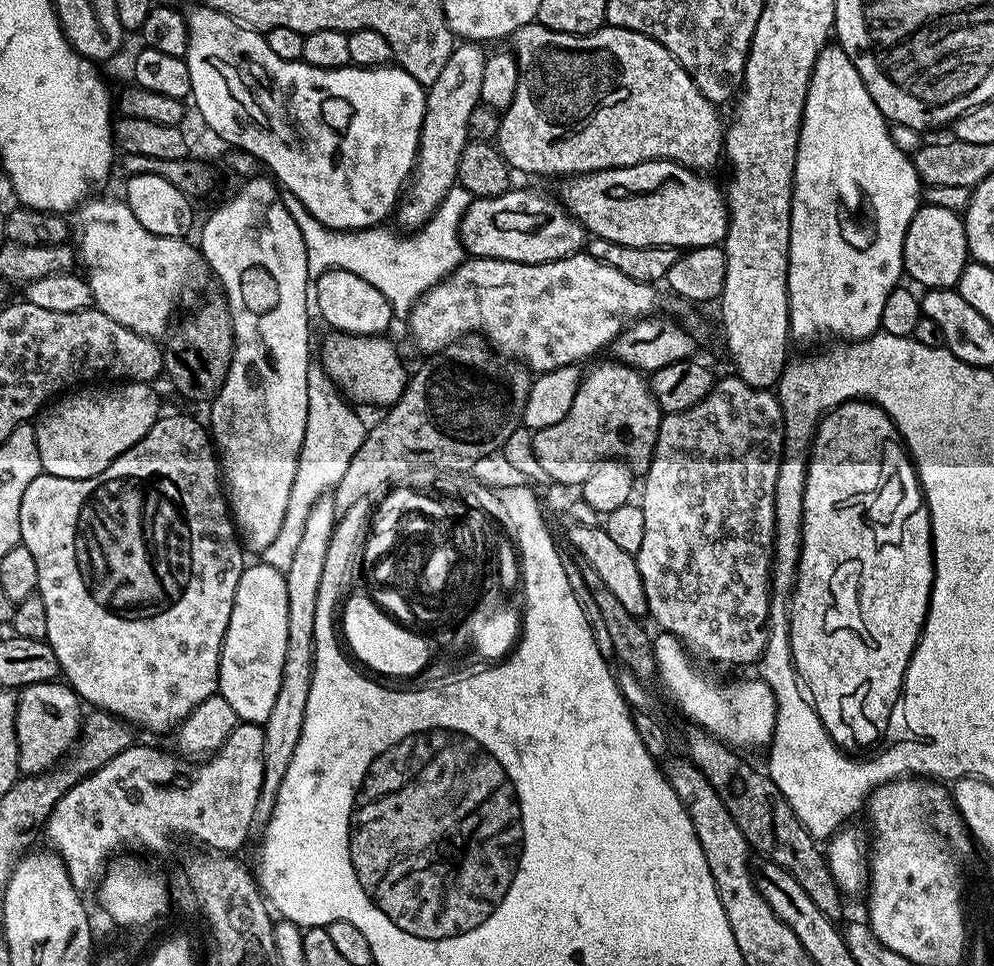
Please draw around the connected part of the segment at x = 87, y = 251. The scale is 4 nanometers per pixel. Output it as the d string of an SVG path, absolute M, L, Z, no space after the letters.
M89 199L70 224L79 263L80 260L84 263L82 272L90 286L92 303L99 312L140 336L163 337L173 323L176 299L202 269L202 257L193 245L191 248L187 244L187 239L159 236L142 226L127 203L96 199Z

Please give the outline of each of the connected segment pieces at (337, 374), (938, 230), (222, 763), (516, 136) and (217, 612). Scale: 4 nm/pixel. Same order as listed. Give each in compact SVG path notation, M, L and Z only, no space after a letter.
M339 332L329 335L322 346L320 364L337 387L349 399L378 404L381 408L392 407L404 393L410 378L395 346L381 335L357 336Z
M929 203L921 206L906 230L904 270L907 279L912 279L913 285L921 284L921 289L924 290L956 288L962 270L968 263L970 263L968 239L961 213Z
M237 723L236 729L226 738L226 742L222 742L220 748L211 753L207 758L192 759L181 758L175 751L163 752L160 748L147 748L140 742L133 743L132 747L122 750L122 754L114 754L114 758L110 758L110 762L106 762L106 766L102 766L98 770L94 770L86 778L82 778L70 790L66 790L66 794L62 794L62 798L52 808L52 813L48 816L46 825L46 833L48 832L48 840L51 851L56 852L62 858L62 862L66 866L66 870L70 874L70 882L74 882L74 886L81 890L87 890L88 887L95 885L101 874L105 871L106 865L115 857L115 852L119 848L134 846L136 848L144 847L148 852L164 852L168 848L168 843L172 840L172 835L177 832L180 836L189 836L192 840L197 840L197 845L203 846L205 849L213 852L222 852L225 854L236 854L236 851L243 846L248 840L248 827L254 824L254 806L258 804L258 794L262 786L262 746L264 745L264 729L259 724Z
M535 22L520 27L512 36L512 50L516 53L516 61L520 68L521 80L515 91L514 102L500 117L500 135L498 147L508 163L509 169L520 172L564 172L563 174L579 174L581 172L601 172L607 168L625 168L641 164L647 160L672 160L684 168L691 168L693 172L707 173L707 168L715 166L722 160L722 149L724 146L724 133L726 131L725 121L720 121L717 105L711 104L696 88L692 76L683 68L679 62L654 39L634 30L625 28L613 28L605 26L597 32L591 32L585 36L574 34L562 34L550 30Z
M164 414L161 415L159 420L154 422L154 426L150 426L146 438L142 438L133 448L126 450L114 462L110 462L110 466L106 466L106 470L102 470L102 474L91 476L90 478L82 478L81 480L78 478L54 478L53 476L43 474L38 478L34 478L34 482L30 482L30 486L26 486L26 494L22 494L20 543L26 545L30 550L30 554L34 554L34 562L38 565L38 595L42 598L42 606L46 606L48 645L52 647L54 654L58 658L63 679L68 687L75 690L77 696L80 697L85 705L92 704L88 706L101 712L109 712L111 716L117 716L119 720L124 720L137 729L145 728L148 732L164 732L167 728L172 730L179 726L192 713L194 706L206 702L206 698L217 695L220 687L220 651L224 645L226 626L230 622L230 610L234 610L234 594L238 590L238 578L242 578L246 567L246 559L244 560L246 552L242 547L242 541L230 515L226 492L222 487L222 469L218 463L218 453L214 447L214 441L209 429L205 425L203 428L198 421L191 420L188 416L168 416L168 414Z

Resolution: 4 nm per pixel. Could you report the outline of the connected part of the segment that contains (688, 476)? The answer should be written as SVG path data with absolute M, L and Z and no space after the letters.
M729 374L725 380L717 379L712 386L712 392L706 398L702 398L702 402L698 402L694 406L690 406L690 410L682 410L681 412L669 412L661 419L660 429L658 430L658 442L654 446L654 454L652 460L648 463L644 476L644 493L638 496L638 505L642 510L645 529L643 531L643 541L641 549L635 554L636 565L638 566L638 574L642 574L642 590L646 590L646 602L648 603L648 616L656 619L656 628L674 634L689 649L697 648L704 656L709 656L712 660L717 660L720 664L752 664L755 665L759 661L760 655L764 652L764 647L768 641L768 615L770 614L770 602L772 601L772 543L774 542L774 490L778 486L778 466L784 457L784 415L782 414L782 406L780 399L776 397L775 391L766 388L751 388L746 386L746 382L742 382L740 377L735 374Z

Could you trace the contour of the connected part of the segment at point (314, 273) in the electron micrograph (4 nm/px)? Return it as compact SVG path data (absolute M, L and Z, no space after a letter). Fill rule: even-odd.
M457 186L449 190L423 228L407 234L391 232L388 226L339 232L322 226L322 222L318 222L318 218L314 218L310 210L306 210L306 206L294 198L294 194L284 192L283 198L286 210L290 210L290 218L294 218L294 222L298 222L298 230L302 230L302 242L306 242L309 277L318 277L328 270L348 270L358 274L389 300L397 317L407 317L422 296L435 284L445 280L466 259L460 241L460 223L474 198L465 188Z

